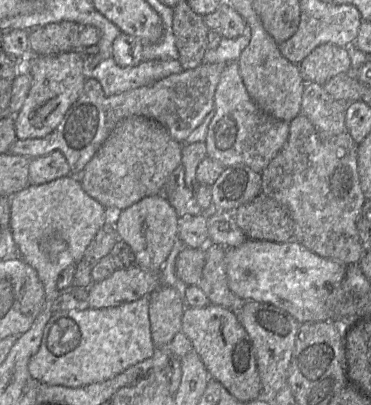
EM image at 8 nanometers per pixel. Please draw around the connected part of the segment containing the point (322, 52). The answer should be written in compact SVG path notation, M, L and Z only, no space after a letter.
M325 43L317 46L297 66L305 83L323 85L333 76L351 71L351 60L347 47Z

